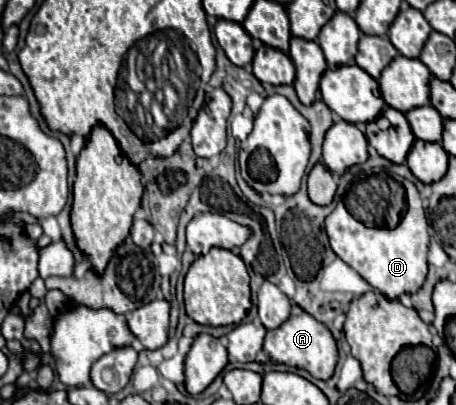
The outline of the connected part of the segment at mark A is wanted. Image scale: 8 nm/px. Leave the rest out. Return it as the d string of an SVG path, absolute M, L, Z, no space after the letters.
M297 305L292 307L290 317L282 326L266 332L264 352L272 362L286 364L290 368L308 370L314 378L320 378L320 380L332 378L338 362L338 348L330 330Z

